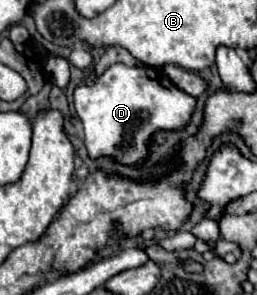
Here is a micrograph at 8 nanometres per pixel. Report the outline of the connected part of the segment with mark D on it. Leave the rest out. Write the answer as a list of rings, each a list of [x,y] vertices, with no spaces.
[[[111,65],[95,85],[77,85],[75,109],[85,129],[87,151],[93,159],[101,155],[115,157],[121,163],[143,163],[147,145],[155,129],[181,129],[191,119],[195,97],[177,89],[161,71],[153,67]]]

